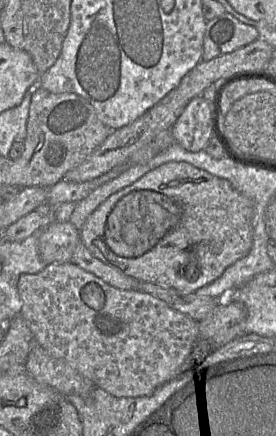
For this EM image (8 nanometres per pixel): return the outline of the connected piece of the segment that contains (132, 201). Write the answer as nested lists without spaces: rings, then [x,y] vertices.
[[[169,161],[108,196],[88,216],[80,236],[82,243],[95,258],[139,282],[182,293],[195,293],[249,253],[253,244],[253,213],[252,200],[237,191],[229,181],[186,162]]]

